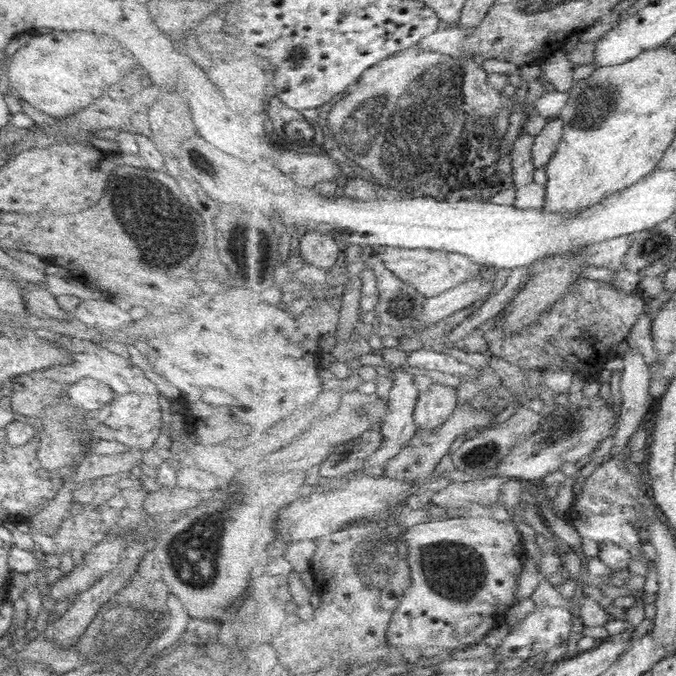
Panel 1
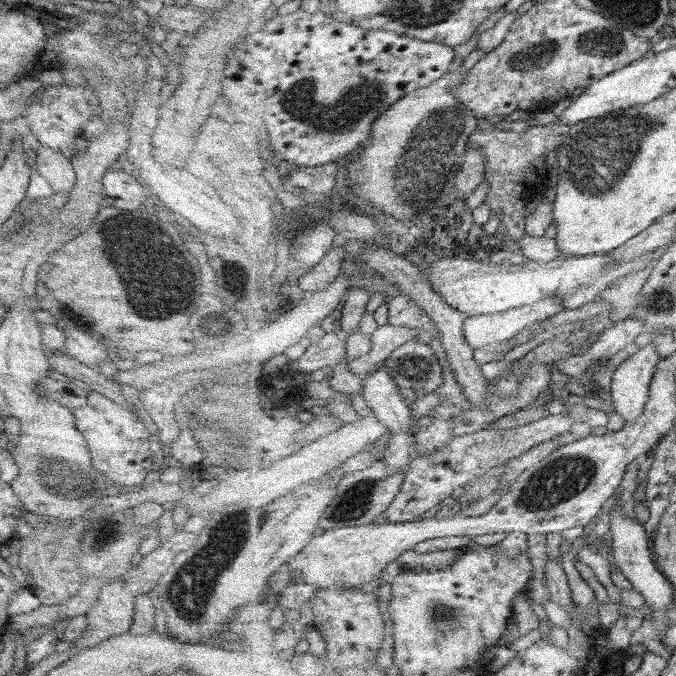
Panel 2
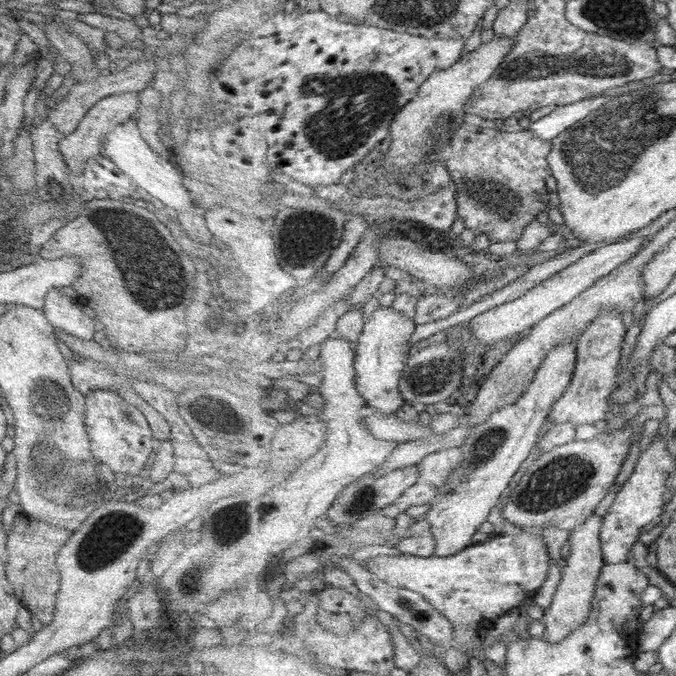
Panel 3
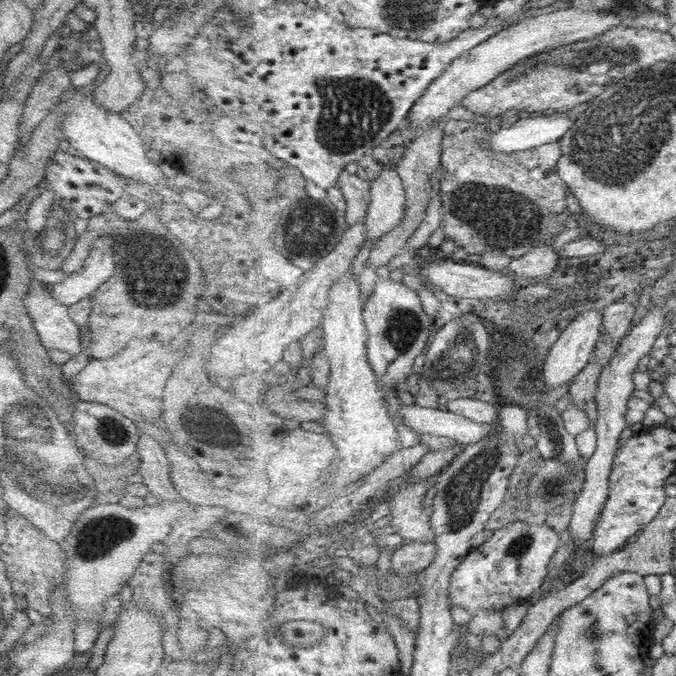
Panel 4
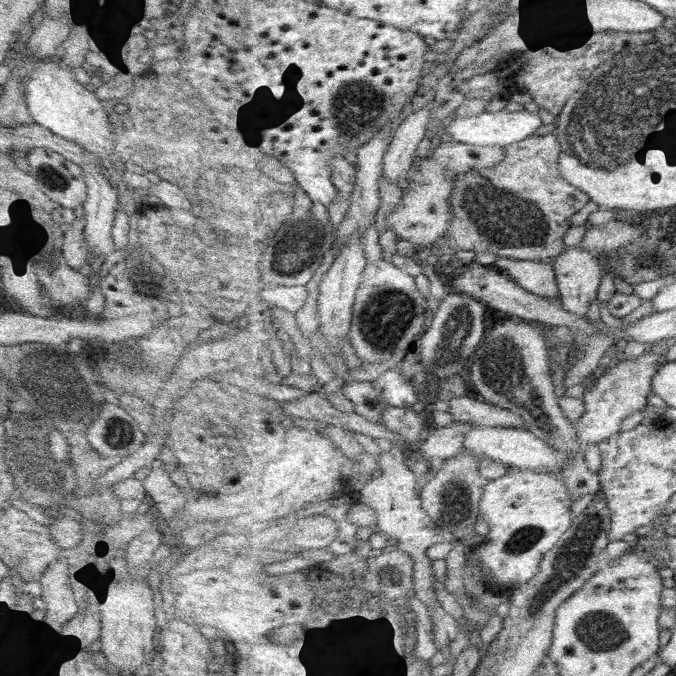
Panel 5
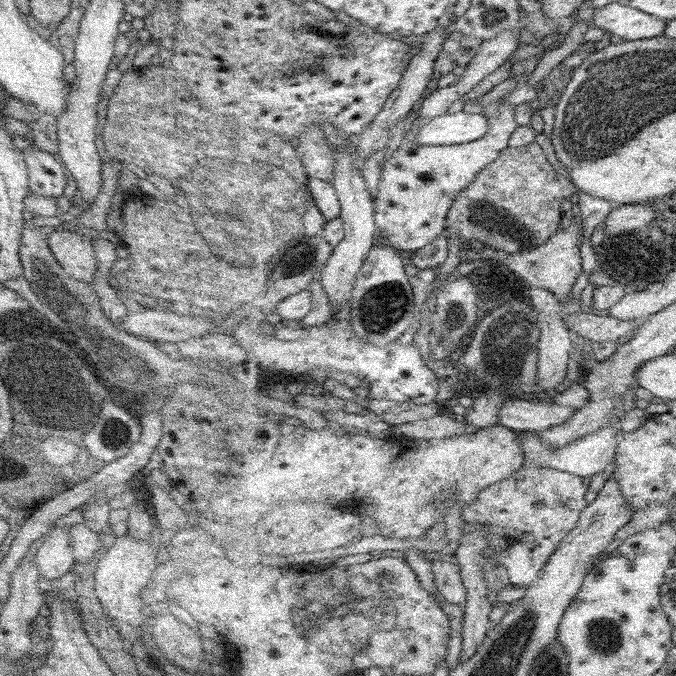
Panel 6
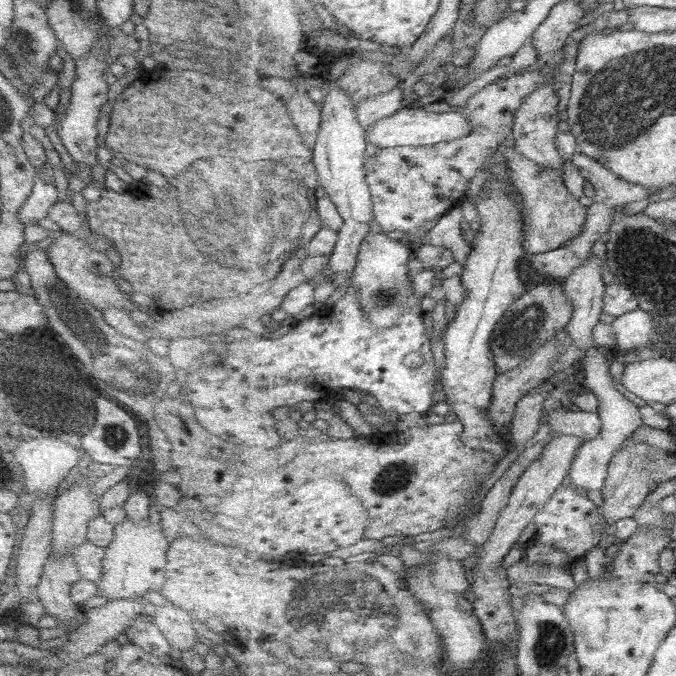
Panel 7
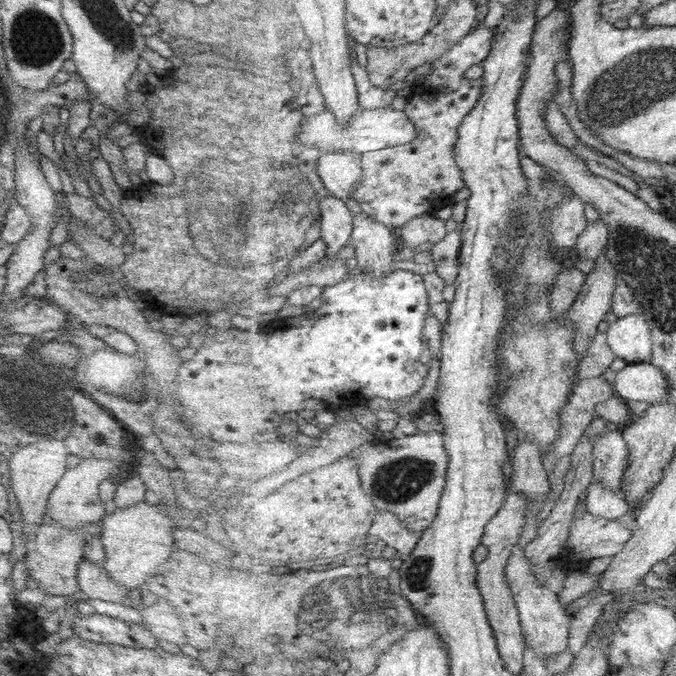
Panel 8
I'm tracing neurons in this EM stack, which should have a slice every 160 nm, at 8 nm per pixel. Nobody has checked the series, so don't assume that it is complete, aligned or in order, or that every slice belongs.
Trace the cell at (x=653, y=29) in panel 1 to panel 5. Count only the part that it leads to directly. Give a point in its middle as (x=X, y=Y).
(x=503, y=128)

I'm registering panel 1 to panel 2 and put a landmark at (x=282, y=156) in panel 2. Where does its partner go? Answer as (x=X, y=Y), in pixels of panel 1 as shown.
(x=279, y=109)

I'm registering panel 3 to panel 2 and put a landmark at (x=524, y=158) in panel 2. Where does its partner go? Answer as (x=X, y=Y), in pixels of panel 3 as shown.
(x=522, y=162)

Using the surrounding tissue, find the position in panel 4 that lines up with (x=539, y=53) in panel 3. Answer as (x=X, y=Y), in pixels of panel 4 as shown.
(x=547, y=51)

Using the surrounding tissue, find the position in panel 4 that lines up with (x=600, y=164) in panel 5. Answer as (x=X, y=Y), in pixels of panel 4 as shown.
(x=610, y=169)

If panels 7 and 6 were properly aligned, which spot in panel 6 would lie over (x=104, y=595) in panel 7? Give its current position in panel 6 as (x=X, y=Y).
(x=100, y=589)

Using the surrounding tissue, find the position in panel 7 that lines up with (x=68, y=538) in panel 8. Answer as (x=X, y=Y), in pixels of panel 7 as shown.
(x=75, y=535)

